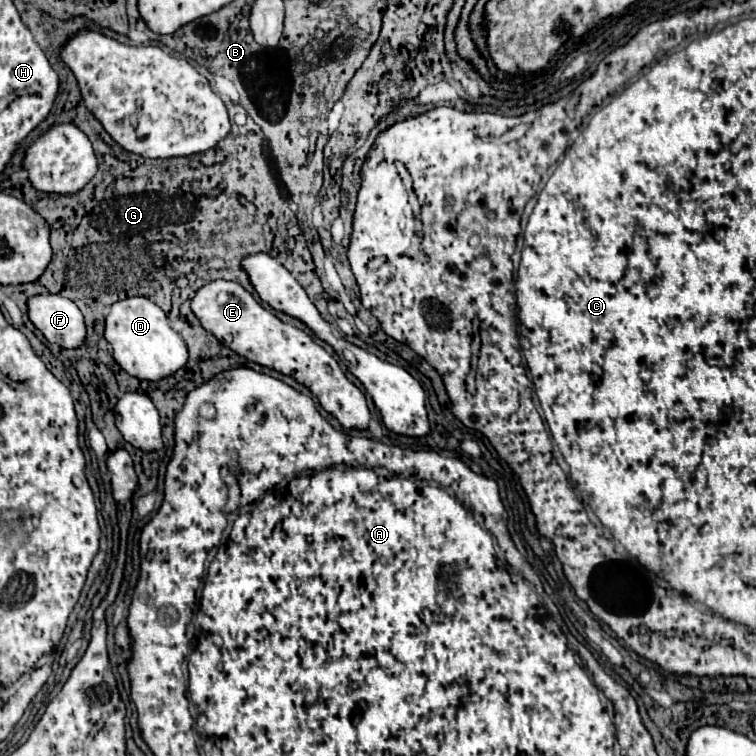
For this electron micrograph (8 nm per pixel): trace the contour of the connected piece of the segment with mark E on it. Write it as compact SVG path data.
M224 279L210 281L196 291L190 301L190 309L200 319L202 327L220 343L234 349L234 353L278 373L290 375L298 383L308 387L318 397L322 409L334 415L344 429L368 427L370 411L366 405L366 397L354 383L348 381L338 361L328 355L308 333L282 323L274 313L266 311L242 285Z

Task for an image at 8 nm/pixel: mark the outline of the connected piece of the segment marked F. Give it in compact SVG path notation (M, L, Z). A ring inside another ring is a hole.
M42 293L28 299L28 319L50 341L64 349L76 349L86 337L80 309L62 295Z

